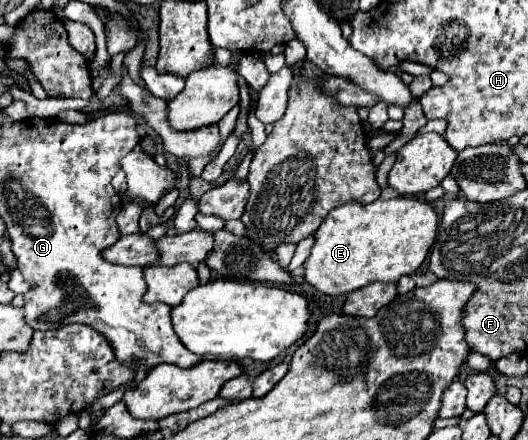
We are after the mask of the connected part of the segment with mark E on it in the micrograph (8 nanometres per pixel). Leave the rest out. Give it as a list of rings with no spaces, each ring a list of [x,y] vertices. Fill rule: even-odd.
[[[392,197],[368,205],[344,203],[332,209],[314,233],[314,247],[304,261],[304,279],[328,295],[346,295],[374,281],[398,281],[422,265],[436,239],[436,229],[438,215],[420,199]]]

